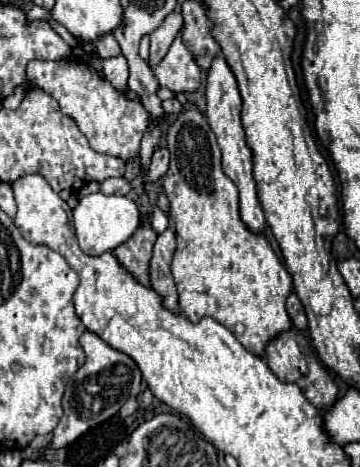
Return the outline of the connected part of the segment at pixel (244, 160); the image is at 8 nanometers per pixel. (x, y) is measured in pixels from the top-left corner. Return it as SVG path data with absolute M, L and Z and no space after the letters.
M218 54L212 60L212 66L208 70L208 78L206 78L206 118L208 124L212 128L212 132L218 138L218 146L222 150L222 168L224 174L236 184L238 192L240 192L240 218L244 220L244 224L252 230L252 232L264 232L264 210L258 202L256 196L256 182L252 176L252 152L246 146L246 138L244 138L244 130L240 124L240 110L242 110L242 98L238 92L238 84L236 78L232 74L232 70L228 68L226 60L222 54Z

